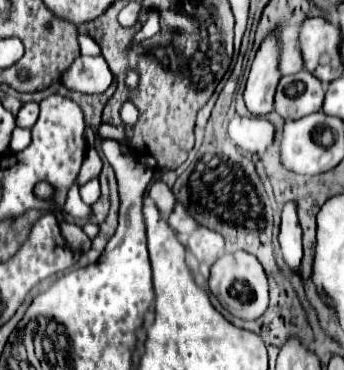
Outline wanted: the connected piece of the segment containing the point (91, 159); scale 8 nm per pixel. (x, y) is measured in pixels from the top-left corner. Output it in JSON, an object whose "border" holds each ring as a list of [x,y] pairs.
{"border":[[[89,149],[89,151],[87,151],[87,155],[85,155],[85,161],[83,161],[81,169],[79,169],[77,183],[79,183],[79,185],[85,185],[89,179],[95,179],[95,177],[99,177],[99,173],[101,173],[101,167],[103,167],[103,163],[101,163],[101,157],[99,157],[99,153],[97,153],[95,149]]]}

